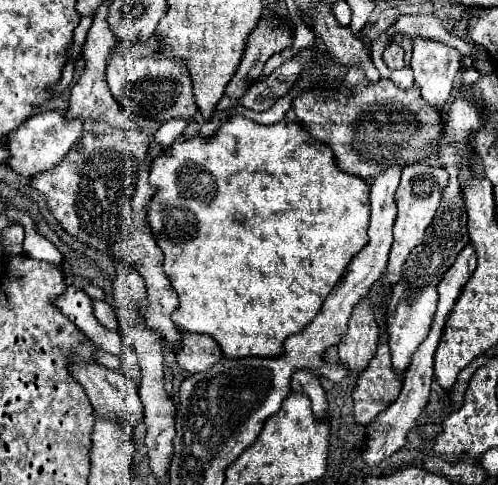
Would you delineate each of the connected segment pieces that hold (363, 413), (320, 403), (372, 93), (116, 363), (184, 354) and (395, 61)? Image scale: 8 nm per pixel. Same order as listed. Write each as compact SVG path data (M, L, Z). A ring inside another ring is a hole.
M381 335L373 361L361 373L353 389L355 421L361 425L373 421L385 407L389 407L399 397L399 391L401 381L397 381L397 377L393 375L387 335Z
M299 369L293 373L291 377L291 391L297 391L297 393L303 393L311 399L313 403L313 413L315 417L323 417L325 411L327 411L327 399L325 399L325 391L319 383L319 379L315 377L313 371L307 371L307 369Z
M349 69L341 81L349 81L349 85L353 85L357 93L353 93L353 97L345 97L341 89L327 91L317 87L317 89L307 89L293 99L293 111L297 115L297 121L309 133L313 133L315 139L321 139L333 149L337 167L341 171L353 173L363 181L371 183L373 177L377 177L377 173L383 173L395 163L405 167L409 163L425 161L437 155L437 145L443 133L443 119L441 113L437 113L437 109L425 105L425 99L421 97L421 89L417 89L417 85L413 85L413 89L397 89L397 85L393 85L389 79L381 79L377 85L365 85L365 73L361 73L361 69Z
M99 351L99 353L97 353L97 361L109 369L116 370L119 372L121 371L120 359L115 355Z
M183 331L183 343L177 351L177 361L185 371L207 371L213 363L221 359L225 359L225 355L221 353L221 347L217 345L217 341L213 341L213 337Z
M391 41L387 47L385 47L385 63L391 67L391 69L401 69L405 67L403 63L403 47L397 43L397 41Z

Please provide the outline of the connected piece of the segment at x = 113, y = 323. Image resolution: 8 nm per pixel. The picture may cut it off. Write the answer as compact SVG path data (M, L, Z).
M92 299L94 315L98 321L106 328L116 332L118 323L115 316L115 311L106 301Z

